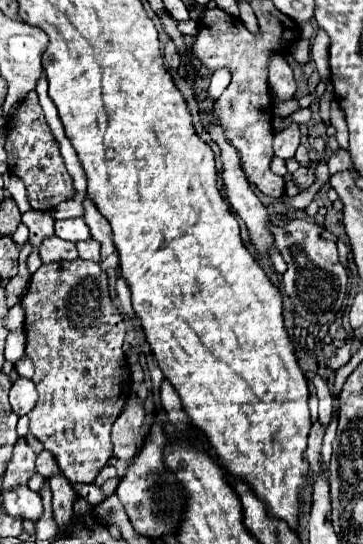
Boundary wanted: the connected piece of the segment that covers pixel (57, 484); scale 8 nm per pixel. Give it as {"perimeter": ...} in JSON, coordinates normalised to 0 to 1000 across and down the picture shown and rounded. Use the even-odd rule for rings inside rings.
{"perimeter":[[[146,873],[135,881],[140,888],[140,903],[146,903],[146,943],[152,943],[152,958],[163,969],[179,969],[196,950],[201,950],[201,921],[212,914],[212,906],[201,903],[190,881],[179,873]]]}

